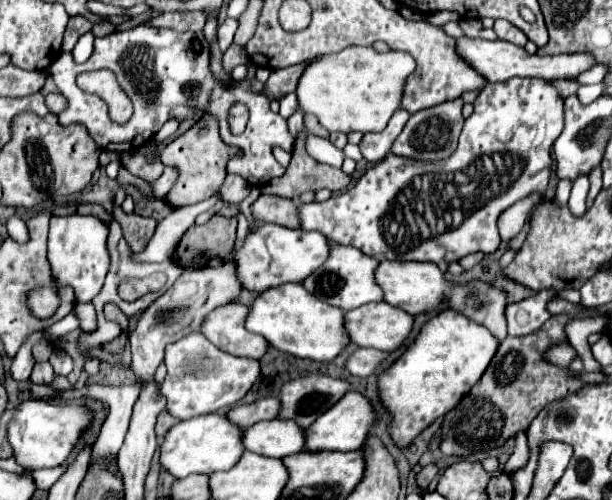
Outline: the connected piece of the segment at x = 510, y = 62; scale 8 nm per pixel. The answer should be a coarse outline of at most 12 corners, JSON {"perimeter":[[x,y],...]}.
{"perimeter":[[455,39],[457,55],[485,81],[571,79],[591,53],[527,55],[509,41]]}

